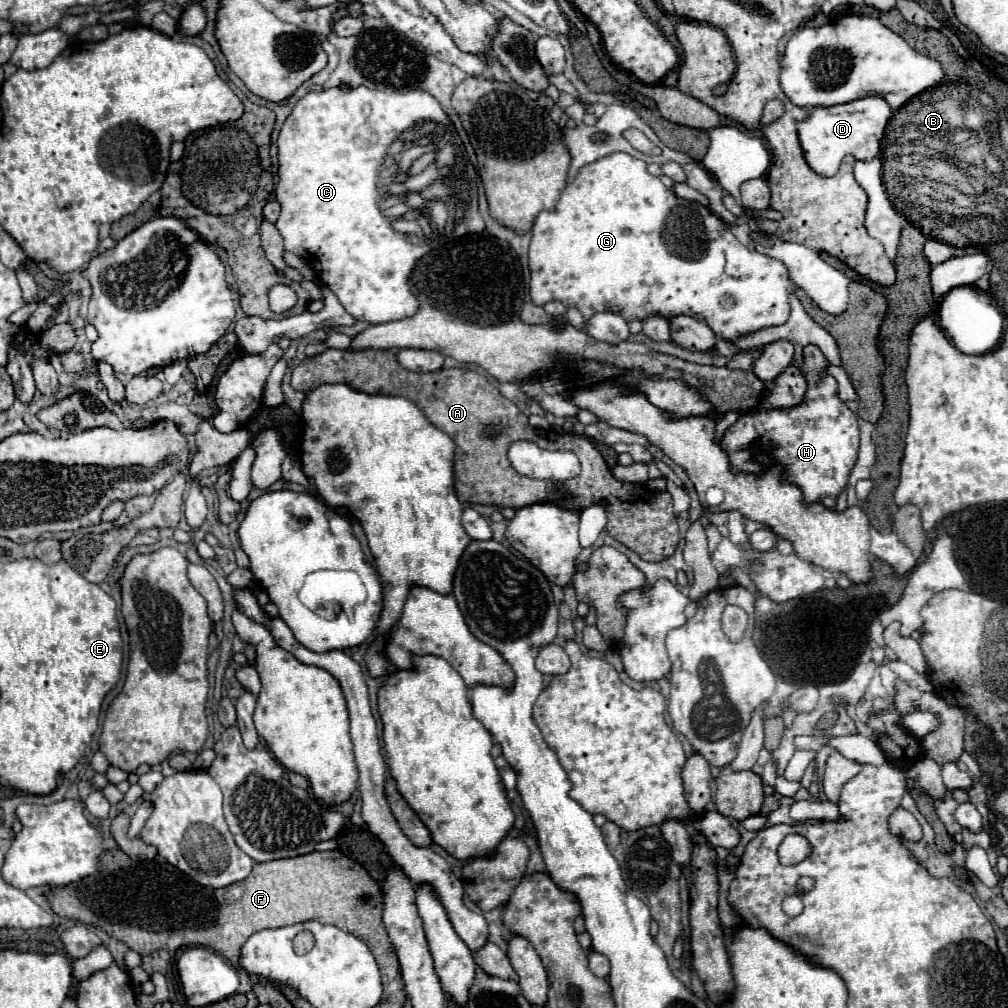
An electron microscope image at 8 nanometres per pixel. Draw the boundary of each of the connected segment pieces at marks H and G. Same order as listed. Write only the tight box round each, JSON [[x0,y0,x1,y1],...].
[[721,345,859,509],[529,153,793,341]]

